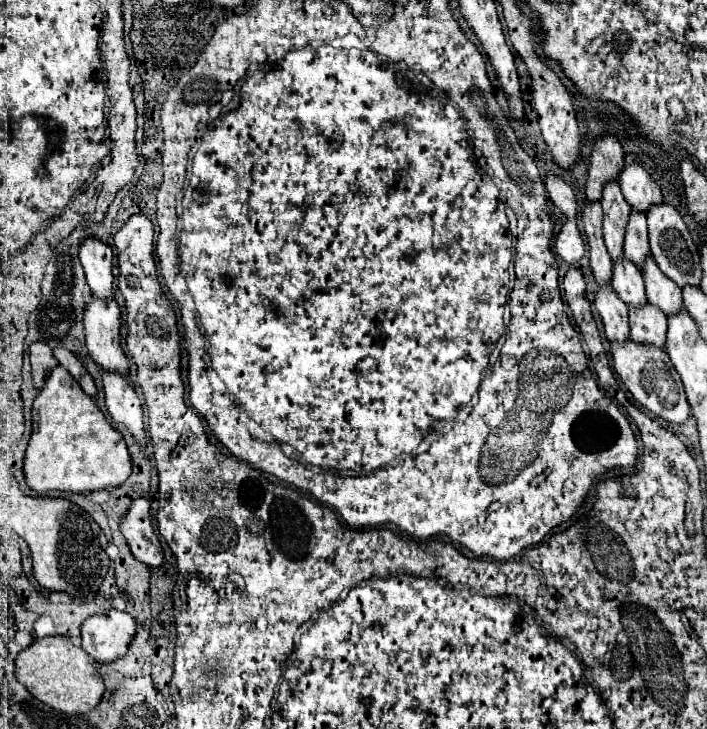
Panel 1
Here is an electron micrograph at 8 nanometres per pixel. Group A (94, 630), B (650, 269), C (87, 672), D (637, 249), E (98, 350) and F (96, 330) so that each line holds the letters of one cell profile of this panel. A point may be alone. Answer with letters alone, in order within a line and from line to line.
A
B
C
D
E F

